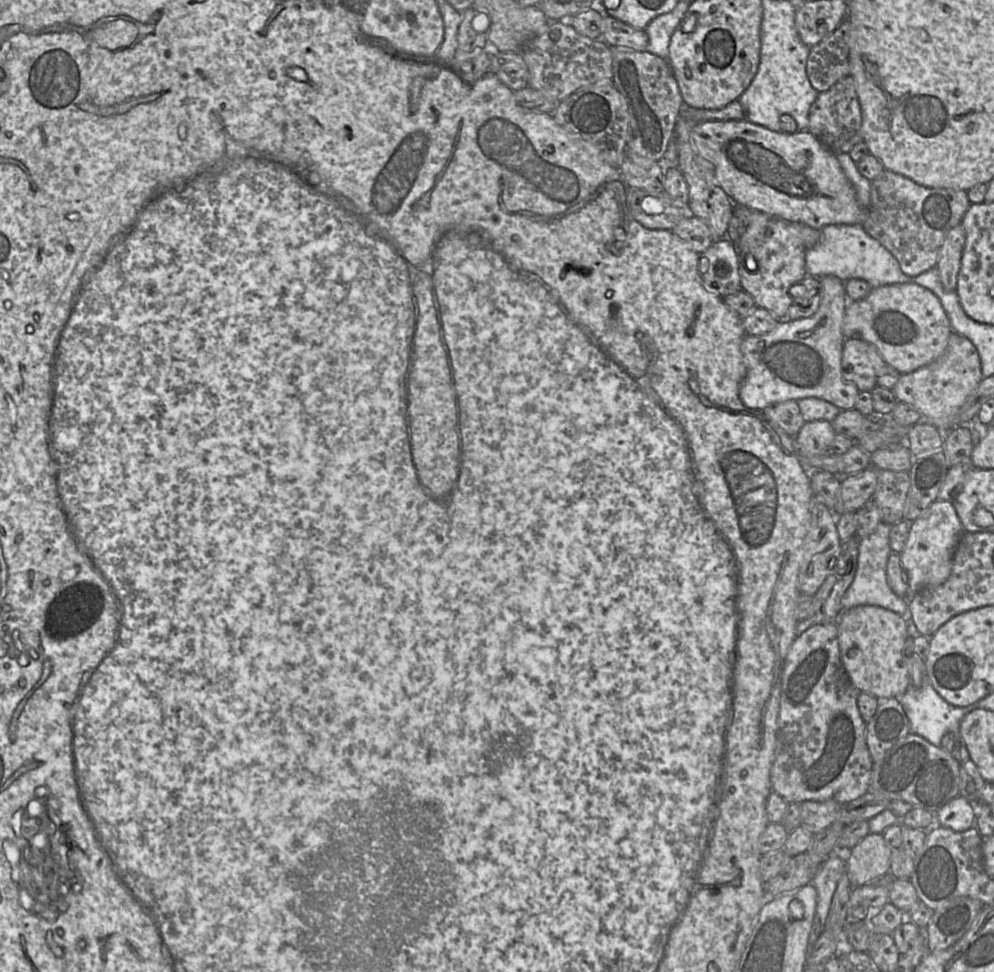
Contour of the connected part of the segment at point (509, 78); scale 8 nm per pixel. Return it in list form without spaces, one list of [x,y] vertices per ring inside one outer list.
[[[498,52],[490,56],[490,71],[512,91],[528,87],[528,68],[520,52]]]

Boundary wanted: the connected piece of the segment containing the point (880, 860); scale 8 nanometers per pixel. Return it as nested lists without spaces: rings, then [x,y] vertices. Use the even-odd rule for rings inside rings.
[[[868,834],[845,852],[845,872],[853,887],[863,886],[890,872],[891,850],[882,834]]]

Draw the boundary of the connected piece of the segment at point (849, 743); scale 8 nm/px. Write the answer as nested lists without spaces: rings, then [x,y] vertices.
[[[837,621],[813,624],[795,638],[784,660],[778,713],[777,747],[770,770],[771,790],[781,795],[787,803],[835,801],[839,804],[845,804],[861,797],[870,790],[873,761],[866,744],[866,722],[863,720],[857,705],[857,699],[860,693],[859,689],[852,683],[841,660]]]

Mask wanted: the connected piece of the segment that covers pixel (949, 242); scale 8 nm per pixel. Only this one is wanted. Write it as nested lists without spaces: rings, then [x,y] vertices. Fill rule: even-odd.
[[[960,223],[946,235],[936,264],[940,281],[947,291],[956,291],[966,232]]]

